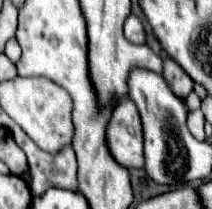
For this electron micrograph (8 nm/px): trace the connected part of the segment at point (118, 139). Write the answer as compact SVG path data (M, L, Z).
M126 97L112 113L106 127L106 145L110 155L122 167L142 167L142 123L138 109L130 97Z

